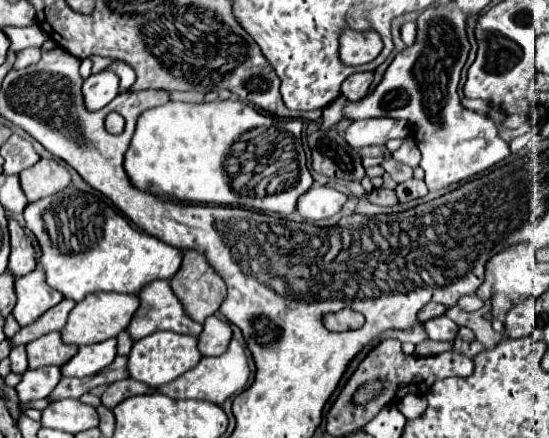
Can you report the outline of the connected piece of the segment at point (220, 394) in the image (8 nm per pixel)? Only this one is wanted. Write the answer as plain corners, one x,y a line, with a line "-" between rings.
236,339
230,341
228,349
218,357
202,357
196,367
182,373
176,381
170,381
168,385
162,385
158,391
172,397
172,399
198,399
198,401
210,401
214,405
222,405
230,395
242,391
248,383
250,369
244,349

